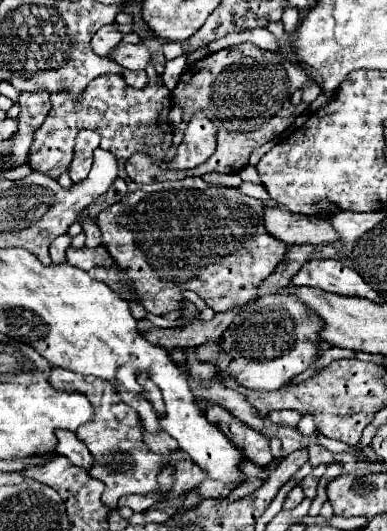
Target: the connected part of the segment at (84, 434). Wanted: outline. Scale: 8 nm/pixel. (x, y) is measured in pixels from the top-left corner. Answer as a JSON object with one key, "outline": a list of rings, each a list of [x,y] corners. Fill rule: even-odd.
{"outline":[[[51,366],[51,376],[49,376],[49,384],[55,390],[71,390],[71,392],[79,392],[85,394],[87,400],[93,404],[95,408],[95,416],[91,418],[91,422],[79,426],[79,430],[75,432],[75,436],[87,446],[87,450],[93,456],[93,464],[87,470],[87,474],[91,478],[97,478],[105,484],[105,492],[103,492],[103,504],[109,506],[111,510],[117,508],[117,500],[121,496],[127,494],[147,494],[153,490],[159,490],[157,486],[157,474],[161,470],[163,464],[171,464],[175,466],[175,488],[165,496],[161,494],[161,500],[173,500],[181,494],[185,494],[187,490],[197,488],[207,474],[185,454],[177,454],[181,458],[165,458],[165,456],[143,456],[141,454],[141,446],[145,446],[142,439],[140,418],[134,408],[126,404],[119,398],[115,386],[111,386],[111,382],[95,378],[95,376],[83,376],[83,374],[75,374],[75,372],[67,372],[59,366]]]}

